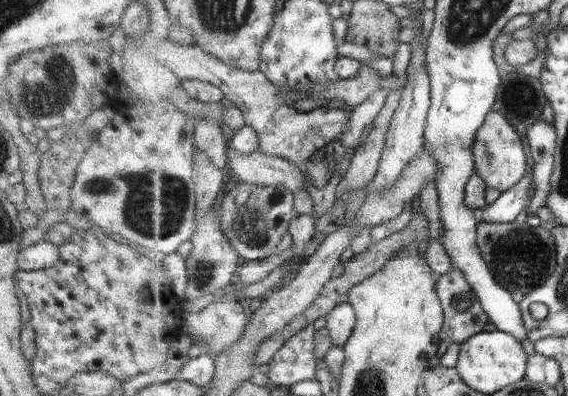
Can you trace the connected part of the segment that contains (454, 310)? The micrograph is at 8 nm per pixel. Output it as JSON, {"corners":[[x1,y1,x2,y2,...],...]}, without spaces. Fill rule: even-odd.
{"corners":[[454,267,449,273,437,278,437,296,440,297,445,314,444,328,439,335,440,340,451,339,453,342,462,343,477,333,498,330,489,314,483,309,479,296,475,294,471,284,467,282,463,270]]}

